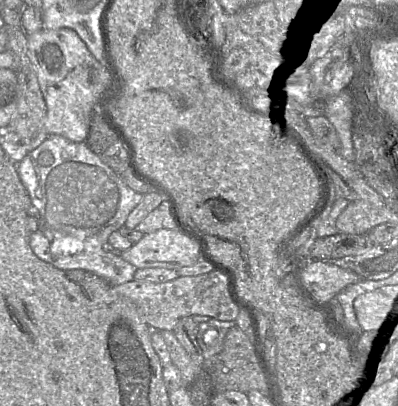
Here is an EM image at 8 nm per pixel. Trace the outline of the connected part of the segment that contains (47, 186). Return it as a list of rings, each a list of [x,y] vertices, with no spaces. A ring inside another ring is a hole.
[[[49,135],[38,148],[30,151],[17,164],[17,172],[32,208],[37,211],[39,229],[30,234],[29,244],[39,259],[61,270],[93,273],[113,286],[134,280],[137,268],[121,256],[106,252],[104,245],[108,244],[108,237],[125,224],[130,212],[143,199],[143,194],[128,187],[85,142],[74,143],[60,135]]]

